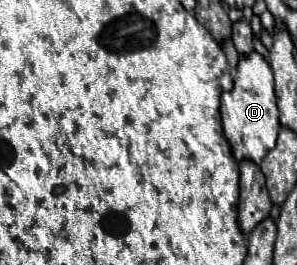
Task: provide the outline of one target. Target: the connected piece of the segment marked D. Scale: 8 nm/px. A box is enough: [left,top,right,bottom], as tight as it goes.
[221,51,281,163]

